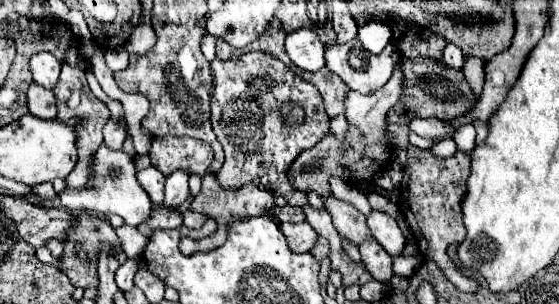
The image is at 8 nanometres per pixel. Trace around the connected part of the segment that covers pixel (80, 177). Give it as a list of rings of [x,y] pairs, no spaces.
[[[63,64],[61,68],[61,76],[57,86],[53,88],[55,92],[55,100],[57,100],[57,120],[59,122],[67,122],[71,118],[77,120],[75,132],[77,132],[77,150],[79,150],[79,162],[75,166],[75,170],[65,178],[69,186],[77,188],[77,186],[85,186],[87,178],[89,178],[89,158],[93,154],[93,150],[103,142],[103,126],[107,124],[107,120],[111,118],[111,110],[107,108],[105,102],[101,102],[99,98],[95,98],[89,88],[87,88],[87,80],[85,80],[85,72],[79,66],[71,66],[71,64]]]

